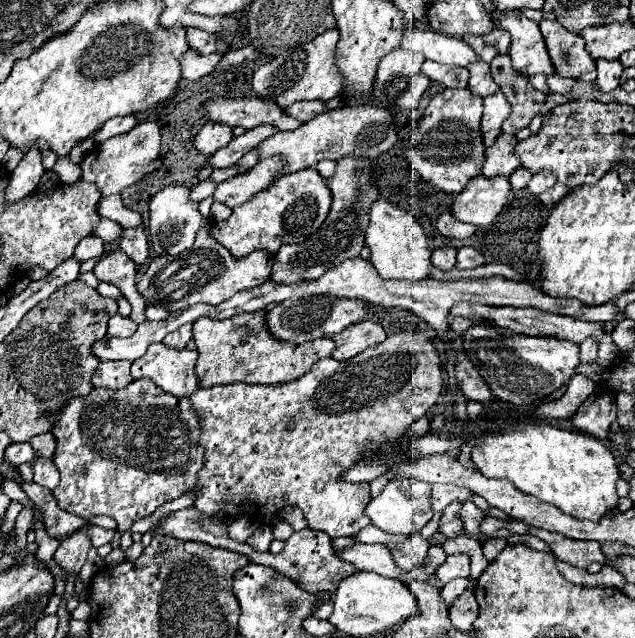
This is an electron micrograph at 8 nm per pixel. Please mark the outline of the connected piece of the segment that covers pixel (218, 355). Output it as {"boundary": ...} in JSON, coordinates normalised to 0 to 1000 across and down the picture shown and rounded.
{"boundary":[[[417,489],[373,492],[357,502],[317,498],[304,508],[304,533],[310,539],[313,561],[307,567],[307,589],[313,608],[332,608],[339,602],[449,602],[474,592],[499,564],[521,558],[524,533],[499,530],[474,542],[427,533],[414,514]]]}

